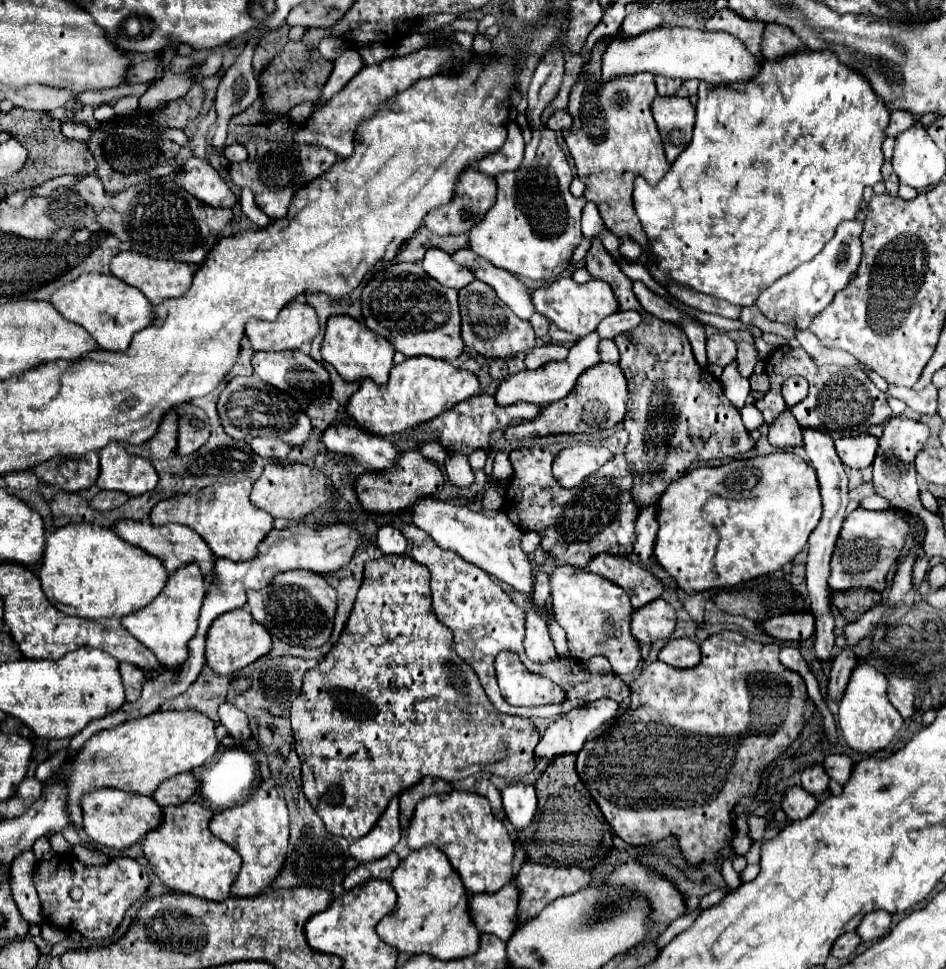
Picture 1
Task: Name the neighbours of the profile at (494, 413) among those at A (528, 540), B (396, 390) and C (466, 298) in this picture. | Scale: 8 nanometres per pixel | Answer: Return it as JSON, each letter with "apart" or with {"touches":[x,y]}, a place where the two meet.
{"A":"apart","B":{"touches":[451,407]},"C":"apart"}

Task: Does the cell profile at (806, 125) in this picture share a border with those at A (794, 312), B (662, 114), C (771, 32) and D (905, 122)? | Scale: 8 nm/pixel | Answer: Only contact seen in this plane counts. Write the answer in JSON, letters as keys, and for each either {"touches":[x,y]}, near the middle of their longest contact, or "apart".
{"A":{"touches":[805,262]},"B":{"touches":[692,134]},"C":{"touches":[782,55]},"D":{"touches":[887,124]}}

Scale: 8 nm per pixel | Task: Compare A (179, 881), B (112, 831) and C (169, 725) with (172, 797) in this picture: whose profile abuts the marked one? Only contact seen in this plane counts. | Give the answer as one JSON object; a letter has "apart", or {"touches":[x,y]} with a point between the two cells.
{"A":{"touches":[177,805]},"B":{"touches":[157,802]},"C":{"touches":[171,777]}}

